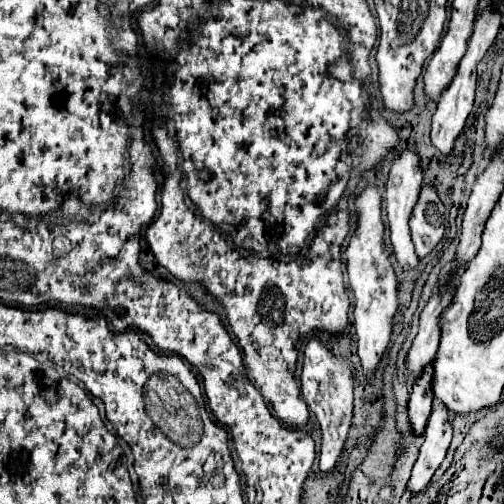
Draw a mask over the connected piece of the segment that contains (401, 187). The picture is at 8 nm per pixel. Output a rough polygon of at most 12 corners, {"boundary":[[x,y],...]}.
{"boundary":[[405,149],[385,185],[393,255],[403,269],[419,257],[409,215],[423,183],[421,155]]}

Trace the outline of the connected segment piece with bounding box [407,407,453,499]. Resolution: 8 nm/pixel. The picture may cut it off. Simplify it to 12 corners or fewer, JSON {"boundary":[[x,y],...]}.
{"boundary":[[433,407],[413,465],[411,499],[443,463],[453,429],[447,411]]}

